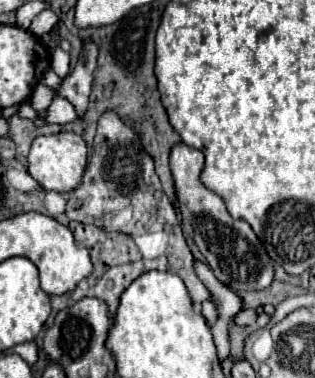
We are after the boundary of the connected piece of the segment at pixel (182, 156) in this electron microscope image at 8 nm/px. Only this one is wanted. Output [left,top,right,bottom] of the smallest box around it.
[170,143,276,291]

